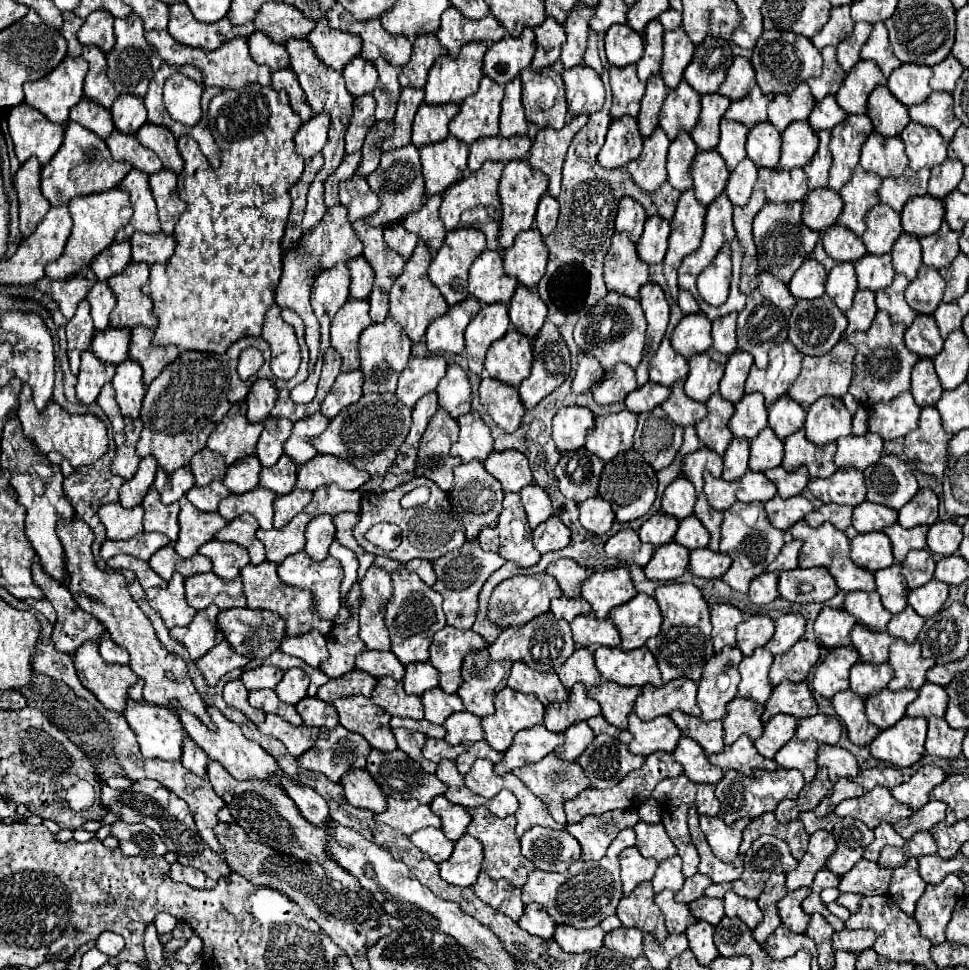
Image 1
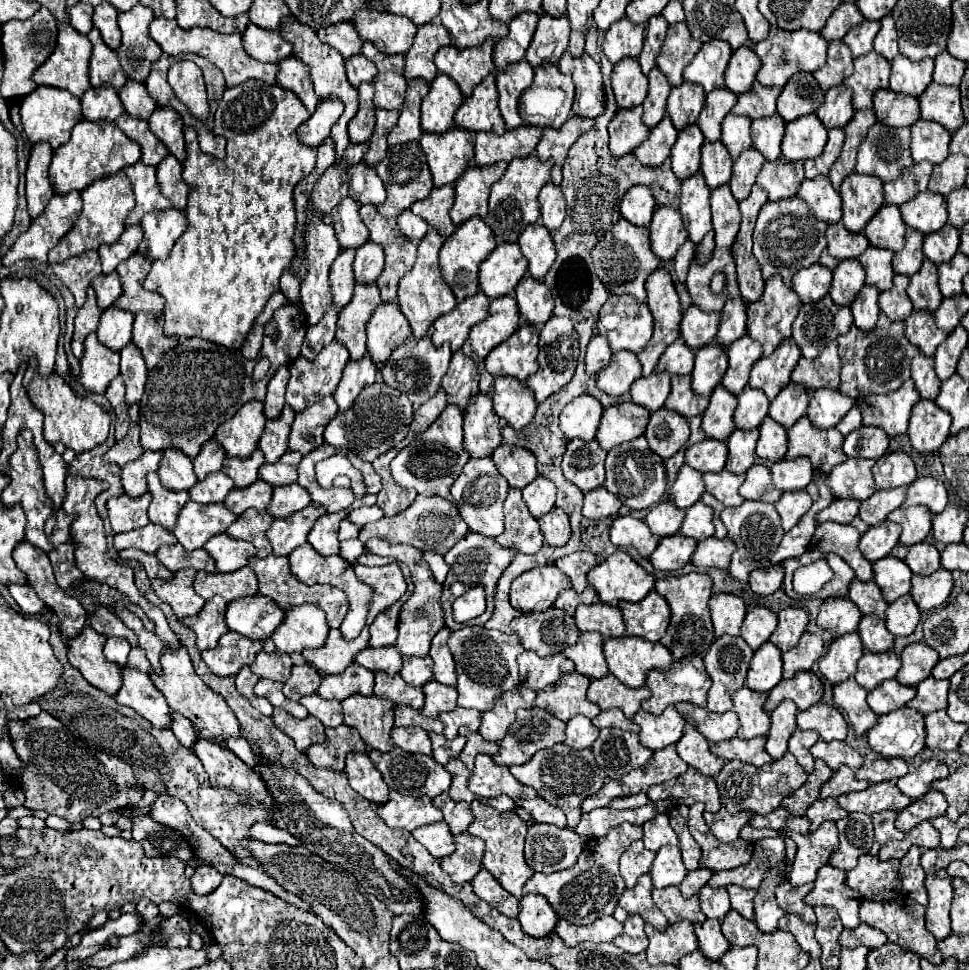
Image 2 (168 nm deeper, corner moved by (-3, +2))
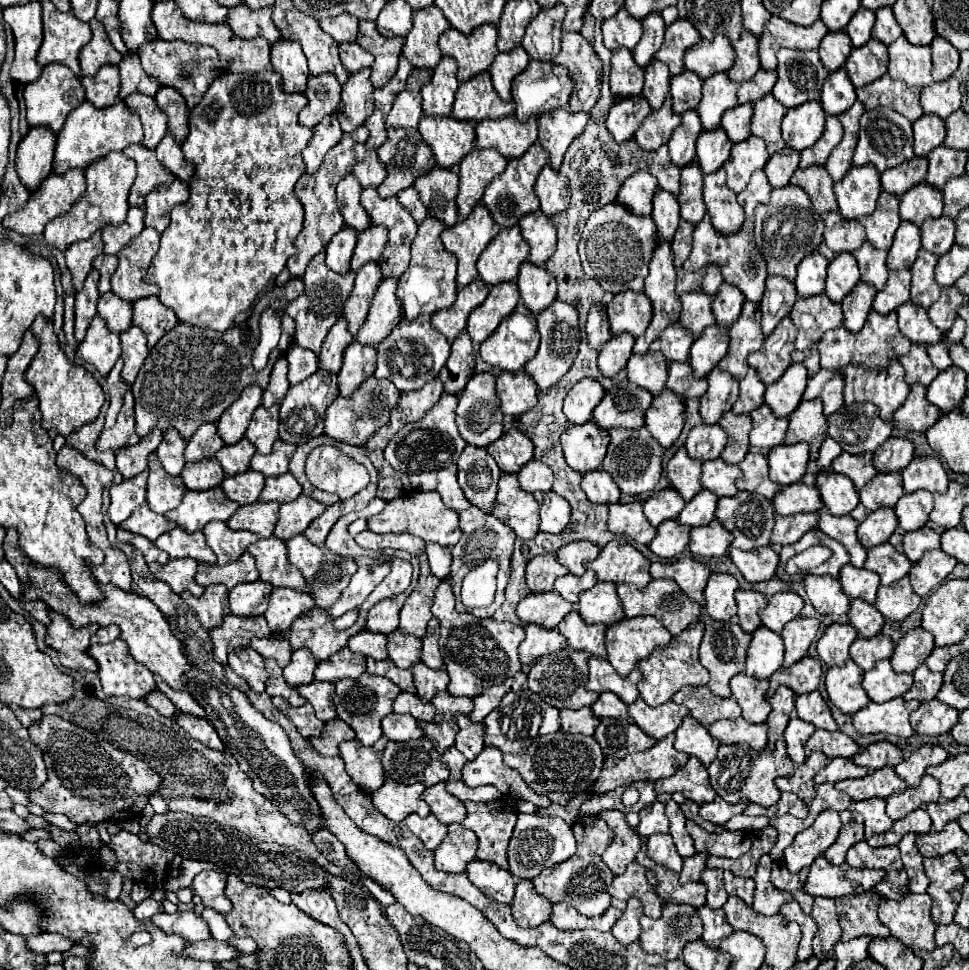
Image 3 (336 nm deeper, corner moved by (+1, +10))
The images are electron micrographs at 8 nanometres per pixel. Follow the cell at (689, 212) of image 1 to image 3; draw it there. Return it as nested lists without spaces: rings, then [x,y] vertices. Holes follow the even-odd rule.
[[[696,162],[682,168],[680,178],[680,214],[686,222],[698,224],[706,214],[706,204],[702,200],[702,172]]]

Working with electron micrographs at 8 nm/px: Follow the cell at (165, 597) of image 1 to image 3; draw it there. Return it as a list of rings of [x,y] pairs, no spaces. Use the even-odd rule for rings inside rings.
[[[182,558],[182,560],[168,560],[162,566],[156,566],[154,576],[162,582],[166,582],[176,594],[190,590],[194,596],[200,596],[204,592],[204,588],[200,584],[196,584],[194,574],[196,574],[196,566],[198,562],[192,558]]]

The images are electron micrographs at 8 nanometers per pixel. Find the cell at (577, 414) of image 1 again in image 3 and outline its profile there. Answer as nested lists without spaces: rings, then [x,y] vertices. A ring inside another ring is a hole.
[[[584,378],[572,386],[564,398],[564,414],[570,424],[584,424],[592,420],[592,410],[604,398],[604,386],[594,378]]]

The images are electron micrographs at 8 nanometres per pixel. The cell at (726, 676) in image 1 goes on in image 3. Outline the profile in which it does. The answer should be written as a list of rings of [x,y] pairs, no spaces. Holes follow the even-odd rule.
[[[728,620],[728,622],[712,622],[706,626],[704,630],[704,638],[700,644],[700,664],[710,672],[710,690],[720,696],[720,698],[728,698],[730,696],[730,678],[736,676],[738,672],[744,670],[744,662],[746,662],[746,648],[750,644],[750,634],[742,632],[742,628],[738,626],[738,620]]]

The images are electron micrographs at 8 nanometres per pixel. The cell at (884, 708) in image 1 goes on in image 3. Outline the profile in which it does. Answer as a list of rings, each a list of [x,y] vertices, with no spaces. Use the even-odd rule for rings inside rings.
[[[880,660],[876,668],[864,672],[862,688],[872,702],[886,702],[902,696],[912,686],[912,674],[898,674],[892,670],[890,660]]]

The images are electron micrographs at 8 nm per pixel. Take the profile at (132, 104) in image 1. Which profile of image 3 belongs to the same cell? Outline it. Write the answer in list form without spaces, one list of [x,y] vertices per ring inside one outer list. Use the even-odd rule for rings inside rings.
[[[128,54],[126,58],[122,58],[118,68],[122,78],[122,86],[118,94],[120,100],[124,100],[132,92],[142,92],[146,96],[154,96],[158,92],[160,82],[154,76],[146,76],[146,72],[142,70],[140,58],[136,54]]]

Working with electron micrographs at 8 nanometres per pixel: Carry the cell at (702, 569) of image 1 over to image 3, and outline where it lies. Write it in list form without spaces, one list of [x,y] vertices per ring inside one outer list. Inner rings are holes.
[[[716,518],[708,526],[700,526],[690,532],[690,550],[700,558],[724,556],[730,544],[732,532],[728,532]]]

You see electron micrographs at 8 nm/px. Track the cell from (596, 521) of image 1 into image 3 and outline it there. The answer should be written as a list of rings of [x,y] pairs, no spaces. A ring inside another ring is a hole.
[[[602,468],[584,474],[582,490],[594,504],[614,504],[620,500],[620,488],[616,488],[612,476],[608,476],[608,472],[604,472]]]

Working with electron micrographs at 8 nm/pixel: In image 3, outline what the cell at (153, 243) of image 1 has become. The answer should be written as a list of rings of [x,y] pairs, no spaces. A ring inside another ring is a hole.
[[[174,180],[172,184],[168,184],[168,188],[158,188],[146,200],[146,216],[144,216],[146,226],[164,232],[170,224],[170,210],[186,200],[188,200],[188,184],[184,184],[182,180]]]

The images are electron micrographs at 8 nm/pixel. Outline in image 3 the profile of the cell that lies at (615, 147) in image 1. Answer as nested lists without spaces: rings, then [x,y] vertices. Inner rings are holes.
[[[632,96],[632,98],[620,98],[610,108],[610,114],[606,118],[606,128],[614,136],[616,142],[630,140],[640,126],[640,120],[644,120],[650,114],[650,104],[644,100],[644,96]]]

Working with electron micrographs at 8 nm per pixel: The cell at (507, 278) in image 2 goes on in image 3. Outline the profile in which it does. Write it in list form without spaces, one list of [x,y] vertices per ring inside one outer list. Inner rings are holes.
[[[512,226],[512,228],[504,228],[492,242],[490,246],[486,246],[486,250],[480,254],[478,258],[478,274],[480,278],[488,284],[488,286],[496,286],[500,282],[508,282],[508,280],[516,280],[520,264],[528,258],[528,242],[522,238],[520,226]]]

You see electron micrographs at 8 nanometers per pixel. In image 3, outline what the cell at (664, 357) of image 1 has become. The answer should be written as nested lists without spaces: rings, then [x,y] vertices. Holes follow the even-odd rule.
[[[680,322],[670,324],[662,330],[662,334],[656,338],[656,348],[662,350],[668,362],[686,362],[690,356],[690,348],[694,342],[692,332],[684,328]]]

